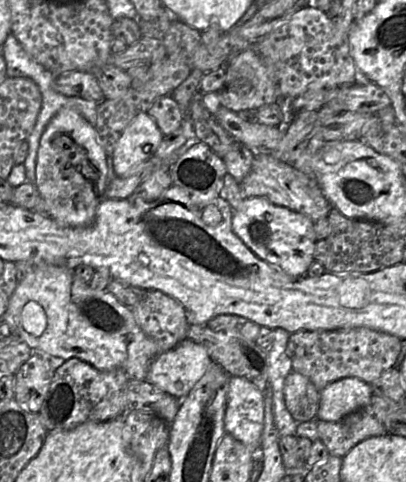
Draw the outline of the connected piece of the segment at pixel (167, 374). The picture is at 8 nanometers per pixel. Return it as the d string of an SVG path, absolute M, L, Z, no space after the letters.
M186 338L152 361L146 381L183 400L214 364L206 348Z

